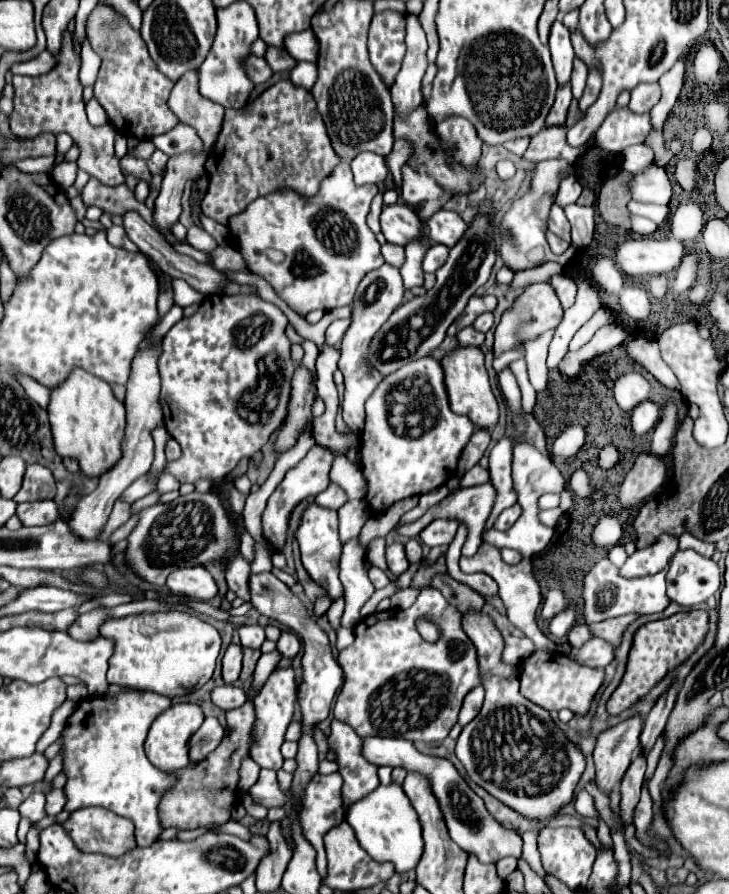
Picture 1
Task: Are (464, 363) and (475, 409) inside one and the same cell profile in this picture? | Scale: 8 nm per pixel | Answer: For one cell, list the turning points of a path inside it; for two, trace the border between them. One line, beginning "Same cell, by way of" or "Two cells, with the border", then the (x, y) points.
Same cell, by way of (466, 387), (477, 395)

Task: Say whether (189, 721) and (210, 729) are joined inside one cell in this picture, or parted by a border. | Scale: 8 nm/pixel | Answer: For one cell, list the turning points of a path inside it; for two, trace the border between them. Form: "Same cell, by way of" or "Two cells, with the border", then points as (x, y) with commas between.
Two cells, with the border (190, 763), (189, 742), (191, 736), (193, 736), (193, 734), (197, 732), (197, 730), (201, 727), (201, 724), (203, 724), (206, 718)

